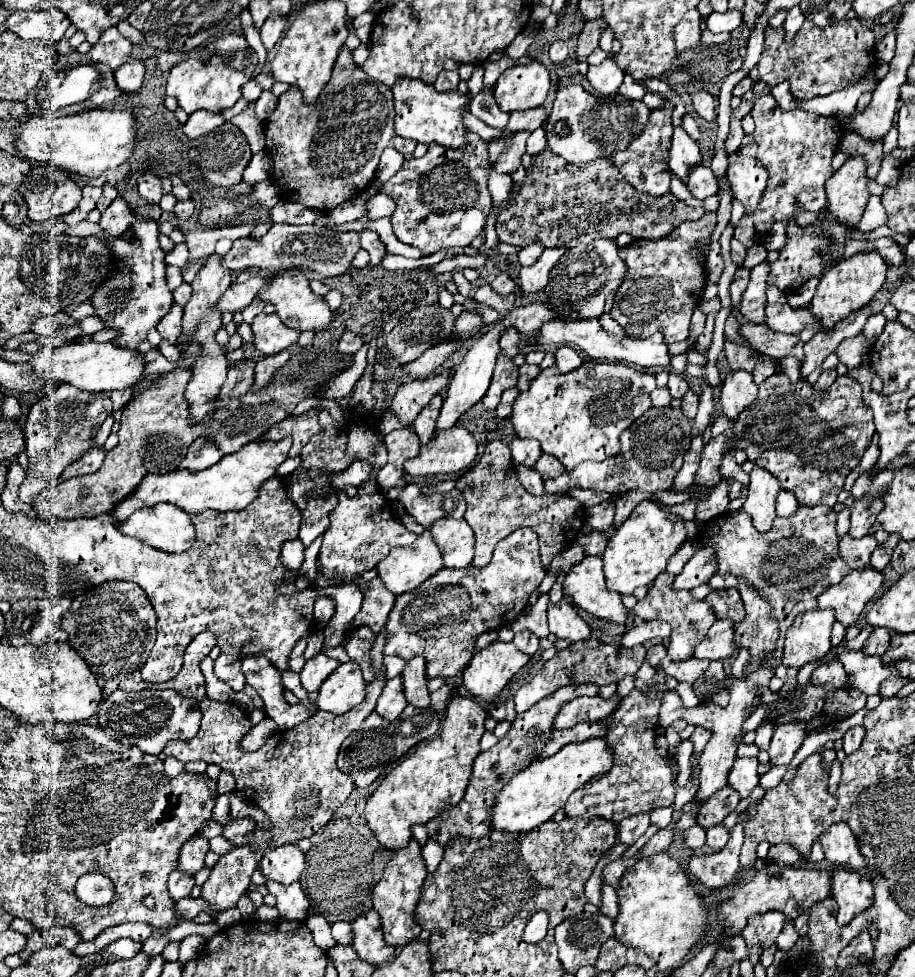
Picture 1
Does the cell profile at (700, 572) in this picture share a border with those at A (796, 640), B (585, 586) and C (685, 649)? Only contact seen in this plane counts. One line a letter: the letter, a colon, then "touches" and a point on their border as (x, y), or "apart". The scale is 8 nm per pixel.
A: apart
B: apart
C: touches (677, 590)

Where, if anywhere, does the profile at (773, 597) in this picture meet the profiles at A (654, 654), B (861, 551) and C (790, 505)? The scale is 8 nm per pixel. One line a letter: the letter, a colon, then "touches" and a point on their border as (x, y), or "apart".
A: apart
B: touches (840, 557)
C: touches (788, 515)

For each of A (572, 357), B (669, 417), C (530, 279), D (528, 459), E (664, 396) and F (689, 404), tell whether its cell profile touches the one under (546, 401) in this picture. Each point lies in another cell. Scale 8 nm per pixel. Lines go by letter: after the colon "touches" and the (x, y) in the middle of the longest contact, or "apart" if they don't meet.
A: touches (568, 371)
B: touches (596, 460)
C: apart
D: touches (533, 439)
E: touches (649, 397)
F: apart

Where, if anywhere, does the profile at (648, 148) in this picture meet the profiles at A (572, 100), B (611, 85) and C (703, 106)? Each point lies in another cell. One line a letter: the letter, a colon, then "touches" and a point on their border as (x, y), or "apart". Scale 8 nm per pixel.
A: touches (636, 137)
B: apart
C: apart

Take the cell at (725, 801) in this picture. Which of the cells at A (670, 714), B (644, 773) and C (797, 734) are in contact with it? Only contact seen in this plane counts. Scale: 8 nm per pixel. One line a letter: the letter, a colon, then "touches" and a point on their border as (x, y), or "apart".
A: touches (713, 794)
B: apart
C: apart

